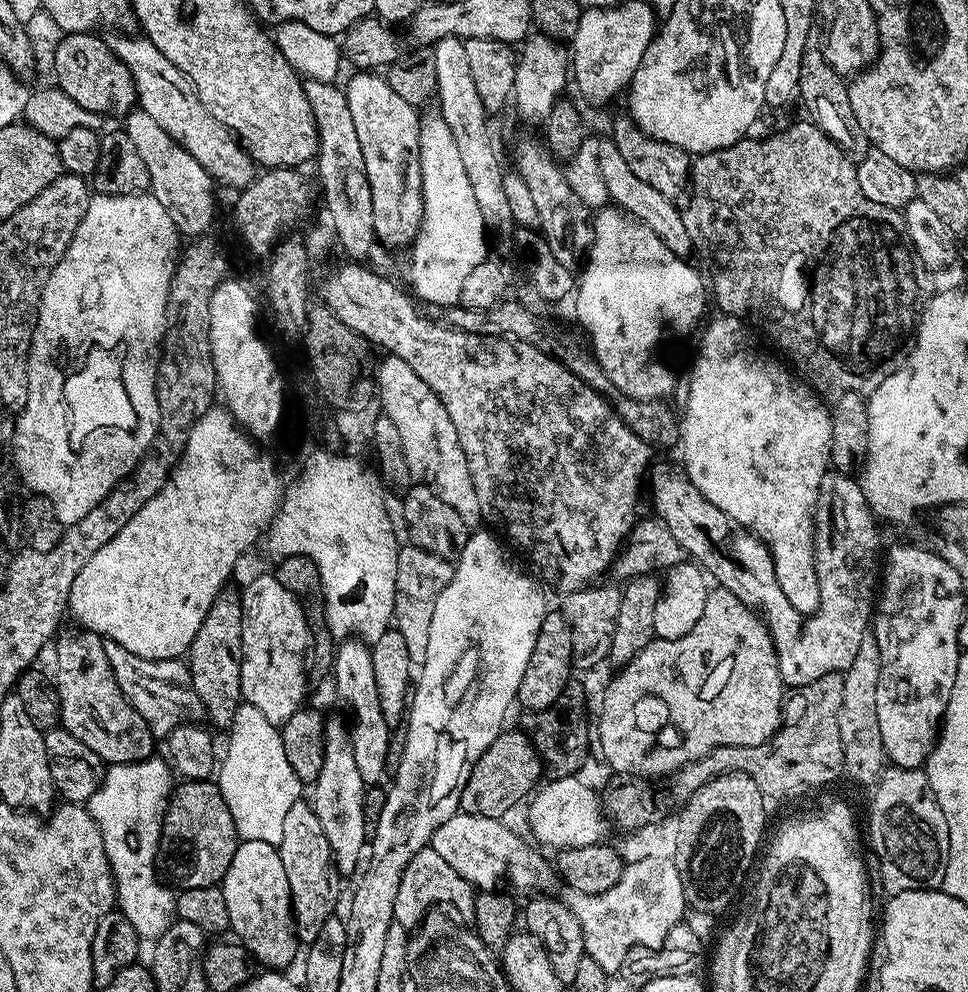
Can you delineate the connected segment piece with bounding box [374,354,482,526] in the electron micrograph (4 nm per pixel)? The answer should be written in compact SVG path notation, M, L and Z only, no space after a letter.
M391 354L383 358L380 368L378 364L374 372L374 381L380 387L380 404L384 407L381 409L383 415L394 422L402 438L402 451L413 477L433 488L442 502L454 506L468 525L475 525L482 513L480 495L474 486L462 442L458 442L458 430L454 430L454 422L450 422L450 414L446 414L446 406L442 406L438 394L434 394L402 358Z

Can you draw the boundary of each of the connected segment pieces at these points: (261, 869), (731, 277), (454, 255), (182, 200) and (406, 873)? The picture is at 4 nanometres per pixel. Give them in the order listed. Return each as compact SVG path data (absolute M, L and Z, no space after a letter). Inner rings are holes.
M261 840L241 841L235 850L231 865L221 880L223 898L226 901L226 910L231 931L241 936L243 947L256 959L262 960L264 965L282 968L294 954L294 928L292 925L292 909L289 886L284 874L279 849L270 843Z
M804 118L797 124L790 125L785 132L776 132L765 140L752 139L745 138L728 148L699 153L692 161L690 195L685 199L686 204L681 205L680 214L695 253L702 256L710 270L708 276L711 295L712 292L716 295L716 304L723 315L745 321L753 329L761 328L789 356L787 359L791 367L821 397L835 398L847 392L871 394L875 388L882 386L882 382L886 382L886 378L890 378L890 374L894 374L908 362L918 331L920 311L925 307L931 293L931 273L922 263L908 237L903 215L895 208L887 208L871 201L862 193L855 161L811 119Z
M439 114L425 115L420 122L420 173L424 213L420 228L416 231L416 238L410 245L412 253L408 256L408 280L412 283L411 291L425 305L428 303L436 304L435 306L456 306L460 304L462 281L469 276L470 270L474 270L474 266L478 266L486 258L486 229L482 210L478 210L474 189L470 186L470 178L466 176L462 157L458 154L458 145L454 143L454 134L450 134L450 126L446 126L446 122Z
M133 110L123 121L122 128L127 132L130 142L134 142L142 162L146 162L146 170L150 170L150 195L162 202L176 231L188 238L207 233L204 231L211 226L216 216L216 196L212 193L214 181L208 171L181 144L174 142L174 138L170 138L170 134L166 134L166 130L162 130L162 126L150 118L150 114Z
M424 846L424 848L418 851L415 849L401 869L399 886L396 888L393 921L401 929L415 929L422 920L420 900L424 904L436 900L442 903L439 905L447 906L450 909L455 921L466 924L475 919L475 897L476 894L472 884L462 879L456 870L451 869L446 861L438 855L436 850L430 846ZM444 904L448 904L449 906Z

